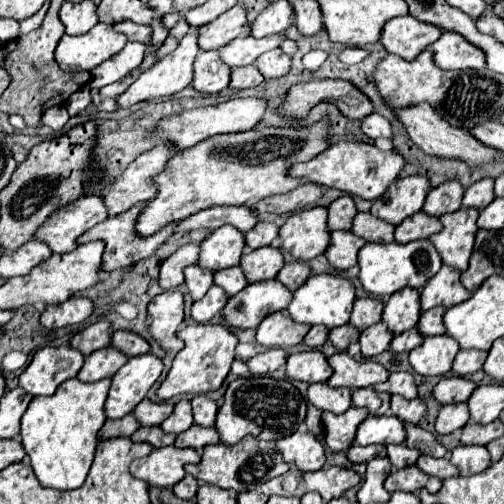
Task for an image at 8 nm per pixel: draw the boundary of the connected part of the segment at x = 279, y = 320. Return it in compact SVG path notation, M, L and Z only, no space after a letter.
M280 310L268 314L260 322L256 328L256 342L264 344L264 348L288 348L300 344L308 330L308 324L298 324L290 318L288 310Z

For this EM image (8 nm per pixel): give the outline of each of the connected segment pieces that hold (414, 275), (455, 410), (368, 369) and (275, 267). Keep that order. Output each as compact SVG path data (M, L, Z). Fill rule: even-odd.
M418 240L410 244L364 244L358 252L358 266L360 266L360 282L366 292L386 298L400 288L422 288L442 266L442 260L430 240Z
M446 404L442 406L442 410L438 412L436 418L436 434L450 434L458 428L462 428L468 422L470 414L468 414L468 406L462 404Z
M336 352L334 356L328 358L328 364L332 366L334 374L330 376L328 384L332 388L346 386L346 388L368 388L374 386L382 380L388 380L388 370L376 362L370 360L354 360L346 352ZM360 384L360 386L356 386Z
M264 246L258 250L252 250L248 254L242 254L240 268L244 270L244 276L248 282L262 282L272 280L284 266L282 252L274 246Z

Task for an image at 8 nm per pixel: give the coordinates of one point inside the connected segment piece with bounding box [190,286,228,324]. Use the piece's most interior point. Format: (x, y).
(203, 311)

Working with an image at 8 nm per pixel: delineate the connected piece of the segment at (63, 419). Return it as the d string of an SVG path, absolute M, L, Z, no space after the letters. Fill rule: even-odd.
M76 378L58 386L52 396L32 398L28 410L22 416L22 446L30 456L34 474L44 488L74 490L84 484L94 460L96 434L104 424L104 402L108 396L110 378L100 382L80 382Z

